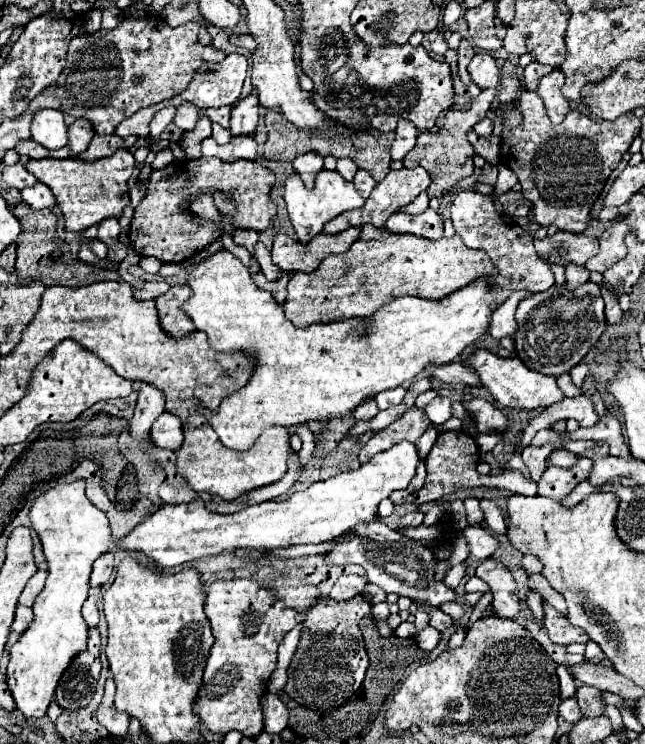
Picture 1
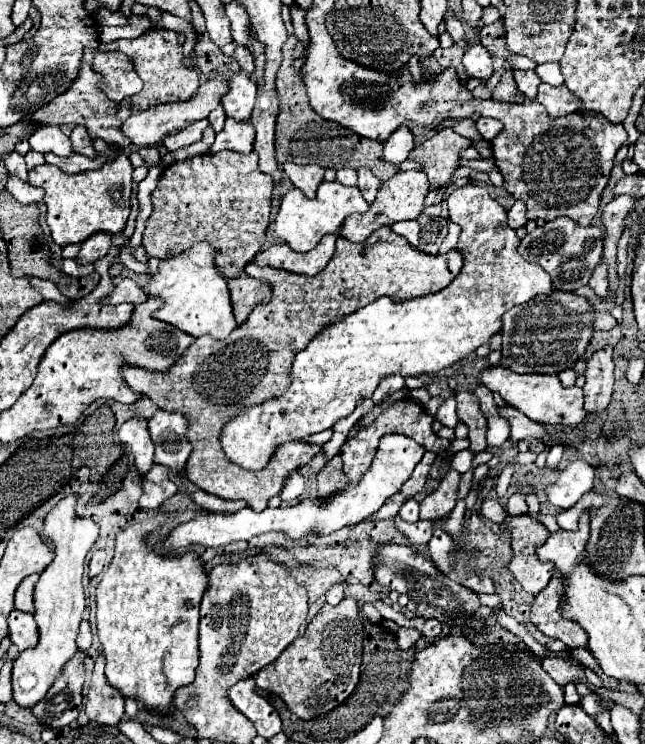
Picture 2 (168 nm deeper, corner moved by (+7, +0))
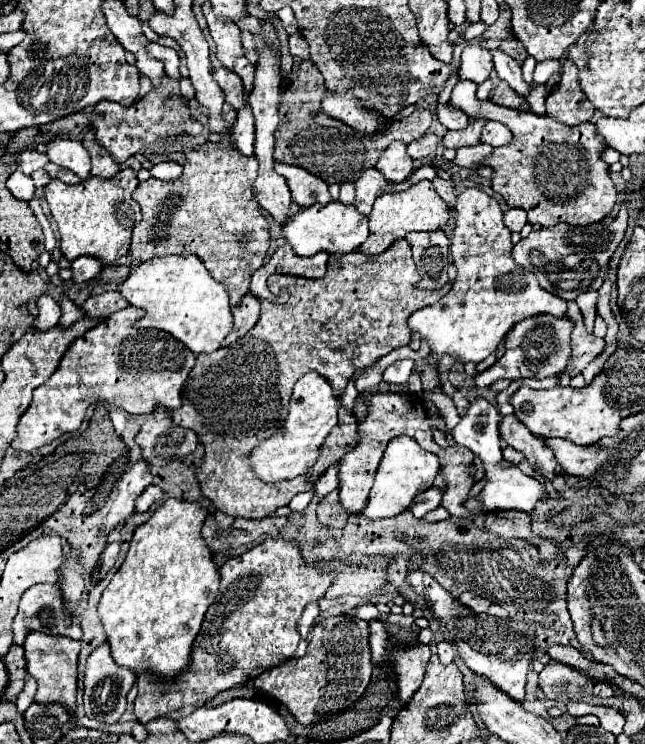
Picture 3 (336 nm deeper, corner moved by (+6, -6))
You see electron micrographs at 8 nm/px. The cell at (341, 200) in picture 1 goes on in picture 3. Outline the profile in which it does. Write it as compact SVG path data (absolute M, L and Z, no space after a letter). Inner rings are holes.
M330 201L328 205L302 207L298 213L288 217L282 225L282 235L286 243L292 245L296 255L312 257L320 251L332 255L344 255L356 251L368 237L368 217L362 215L354 205L344 205L340 201Z

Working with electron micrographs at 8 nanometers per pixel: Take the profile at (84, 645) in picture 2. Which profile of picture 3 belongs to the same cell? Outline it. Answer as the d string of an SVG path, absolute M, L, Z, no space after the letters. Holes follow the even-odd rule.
M32 631L24 641L24 657L26 657L26 671L38 681L38 703L62 703L74 711L76 705L76 679L78 679L78 655L80 655L82 643L74 641L70 637L56 637L46 635L40 631Z

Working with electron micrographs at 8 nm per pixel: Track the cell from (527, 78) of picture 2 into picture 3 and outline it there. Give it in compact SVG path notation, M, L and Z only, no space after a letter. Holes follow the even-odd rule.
M494 49L492 55L494 55L494 69L496 69L498 77L504 79L518 95L526 97L526 95L532 91L532 83L526 83L526 81L522 79L520 65L518 65L510 55L504 55L504 53L498 51L498 49Z

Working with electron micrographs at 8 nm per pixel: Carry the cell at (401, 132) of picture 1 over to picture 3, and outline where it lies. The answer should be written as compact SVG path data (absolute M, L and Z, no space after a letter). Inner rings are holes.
M394 141L386 147L386 151L382 153L382 157L378 159L378 171L394 183L400 183L406 179L406 175L412 171L414 161L410 159L408 151L406 151L406 143L402 141Z

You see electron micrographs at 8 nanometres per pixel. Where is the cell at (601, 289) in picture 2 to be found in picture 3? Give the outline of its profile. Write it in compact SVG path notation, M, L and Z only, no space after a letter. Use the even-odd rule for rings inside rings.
M592 291L592 293L582 293L578 295L576 303L584 315L584 323L586 323L586 329L592 331L592 325L594 325L594 317L596 317L596 301L598 301L598 291Z

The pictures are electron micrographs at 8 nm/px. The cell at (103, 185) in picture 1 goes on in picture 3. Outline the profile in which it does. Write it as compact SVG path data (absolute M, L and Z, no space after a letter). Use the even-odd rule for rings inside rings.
M126 167L110 179L90 177L78 185L66 185L60 179L52 179L44 187L44 199L48 201L52 219L58 225L60 251L66 259L74 261L82 255L94 255L104 263L116 263L116 259L128 253L132 229L142 219L140 207L132 199L138 183L136 171Z

